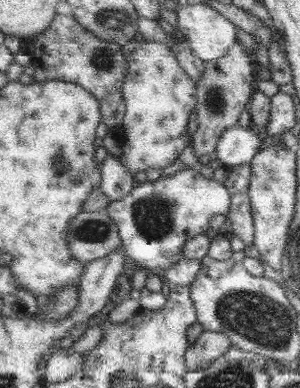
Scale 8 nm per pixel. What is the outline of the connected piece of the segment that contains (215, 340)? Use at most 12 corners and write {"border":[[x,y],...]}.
{"border":[[203,330],[187,347],[187,371],[200,371],[223,355],[230,342]]}

